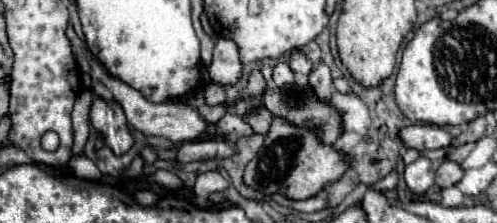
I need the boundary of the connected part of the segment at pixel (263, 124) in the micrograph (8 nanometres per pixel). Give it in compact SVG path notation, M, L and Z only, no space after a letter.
M258 106L258 108L254 108L248 116L244 116L244 120L246 120L246 124L248 124L254 132L258 132L258 134L266 134L268 128L270 128L272 114L270 114L264 106Z

